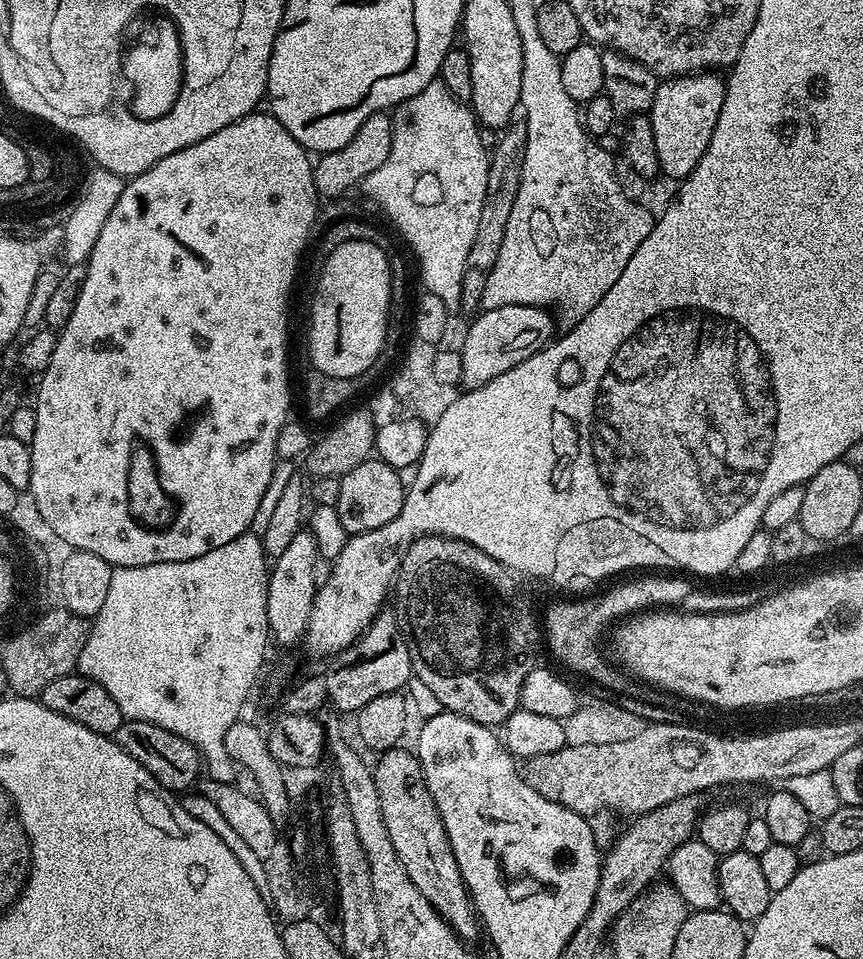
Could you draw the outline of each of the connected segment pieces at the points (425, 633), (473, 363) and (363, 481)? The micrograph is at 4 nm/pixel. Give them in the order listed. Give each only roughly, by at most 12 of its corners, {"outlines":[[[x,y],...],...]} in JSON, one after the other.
{"outlines":[[[449,536],[394,577],[413,677],[503,725],[537,663],[517,577]],[[498,306],[458,348],[463,387],[514,370],[554,336],[545,309]],[[369,458],[339,477],[348,536],[398,518],[401,473]]]}

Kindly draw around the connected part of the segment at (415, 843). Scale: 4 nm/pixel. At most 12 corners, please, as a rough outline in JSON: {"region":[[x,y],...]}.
{"region":[[415,751],[374,764],[386,834],[456,936],[482,936]]}

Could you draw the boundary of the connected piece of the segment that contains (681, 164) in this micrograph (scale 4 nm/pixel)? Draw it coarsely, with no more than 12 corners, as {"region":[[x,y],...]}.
{"region":[[725,77],[664,78],[650,109],[661,173],[689,176],[722,114]]}

